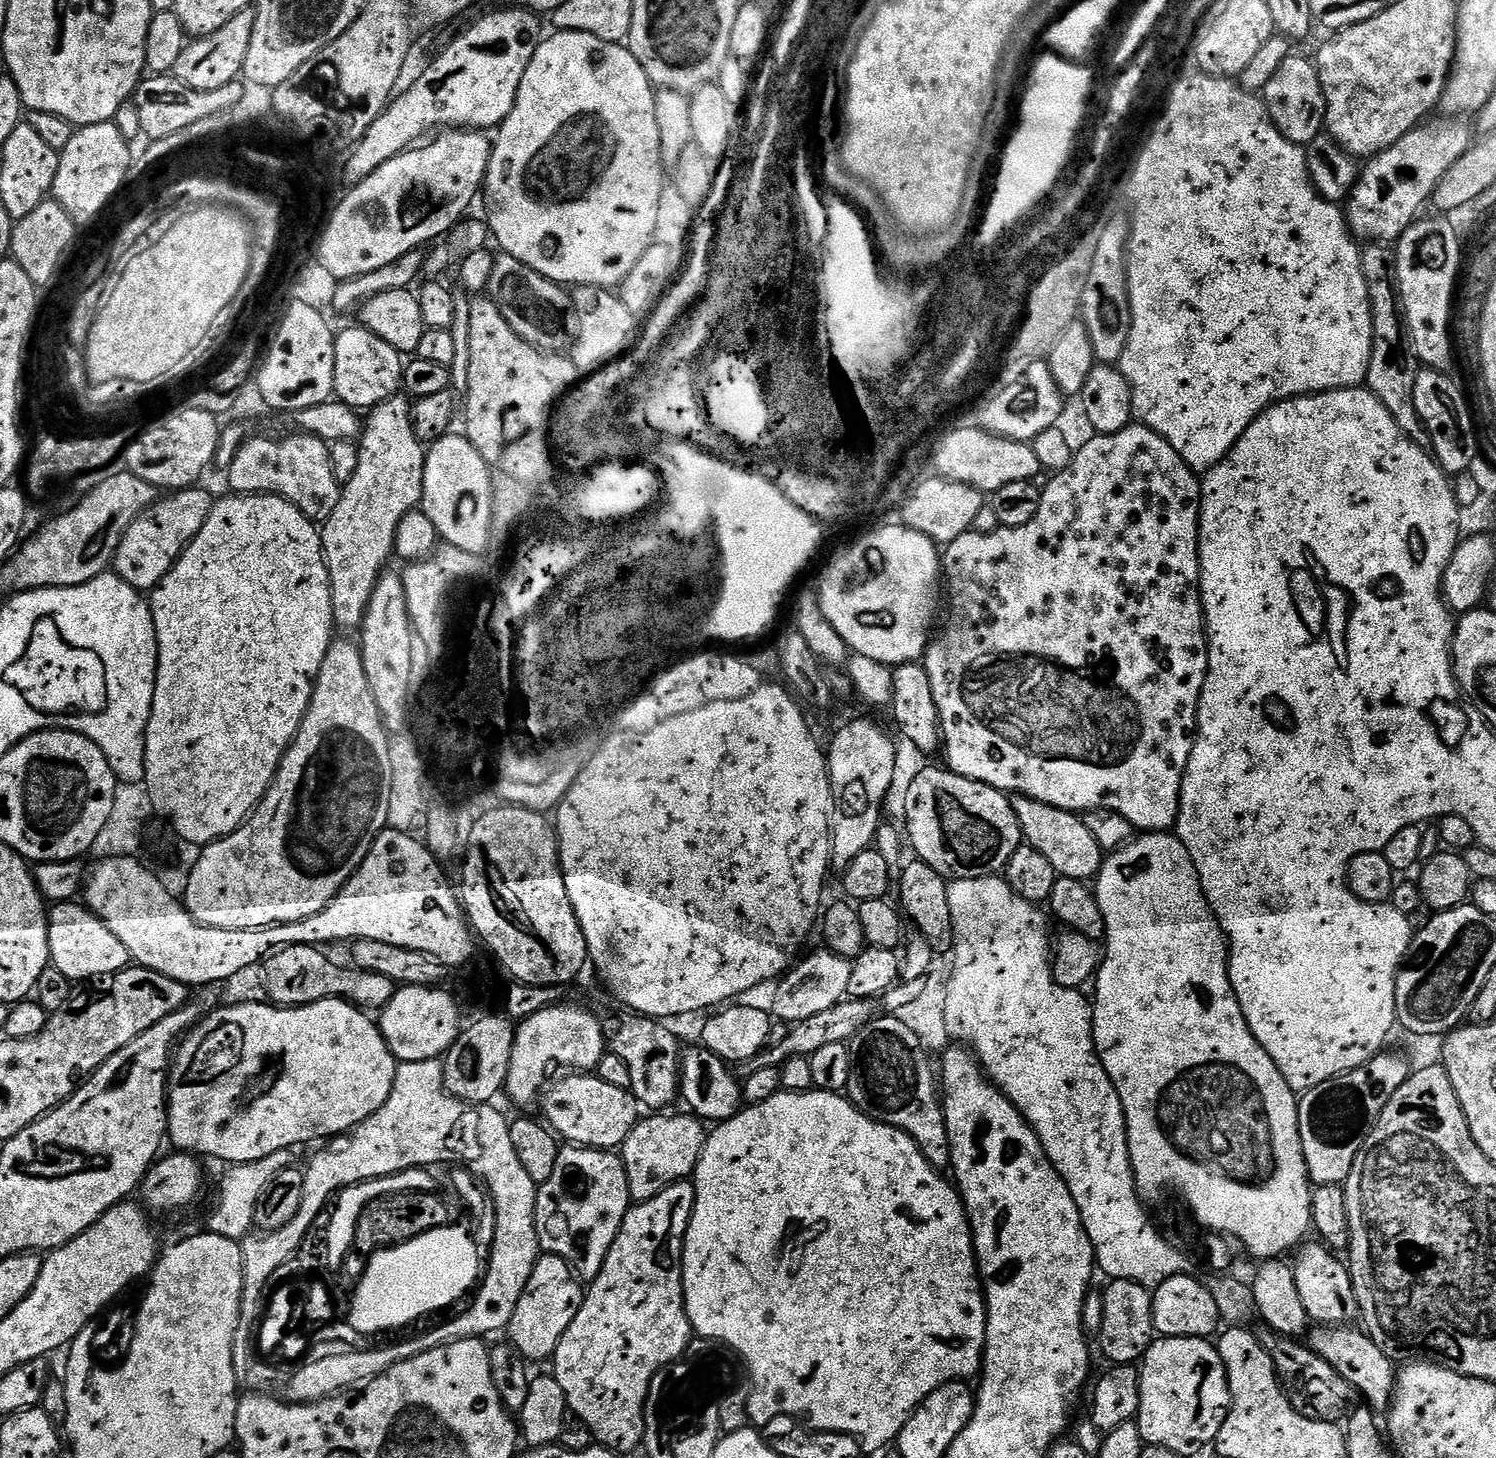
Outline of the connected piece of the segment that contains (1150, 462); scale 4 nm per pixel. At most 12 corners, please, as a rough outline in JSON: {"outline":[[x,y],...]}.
{"outline":[[1133,422],[942,552],[949,772],[1175,829],[1197,473]]}

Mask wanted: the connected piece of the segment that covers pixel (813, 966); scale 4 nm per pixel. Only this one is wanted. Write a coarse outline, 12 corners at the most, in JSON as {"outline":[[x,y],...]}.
{"outline":[[827,950],[775,985],[771,1011],[789,1026],[848,996],[852,961]]}

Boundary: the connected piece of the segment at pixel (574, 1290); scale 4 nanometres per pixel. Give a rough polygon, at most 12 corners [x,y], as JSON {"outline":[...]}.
{"outline":[[541,1255],[507,1339],[525,1360],[551,1361],[583,1306],[565,1260]]}

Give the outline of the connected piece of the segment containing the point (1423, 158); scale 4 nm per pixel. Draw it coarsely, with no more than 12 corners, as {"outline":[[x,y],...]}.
{"outline":[[1460,118],[1406,133],[1346,200],[1360,242],[1395,242],[1474,143]]}

